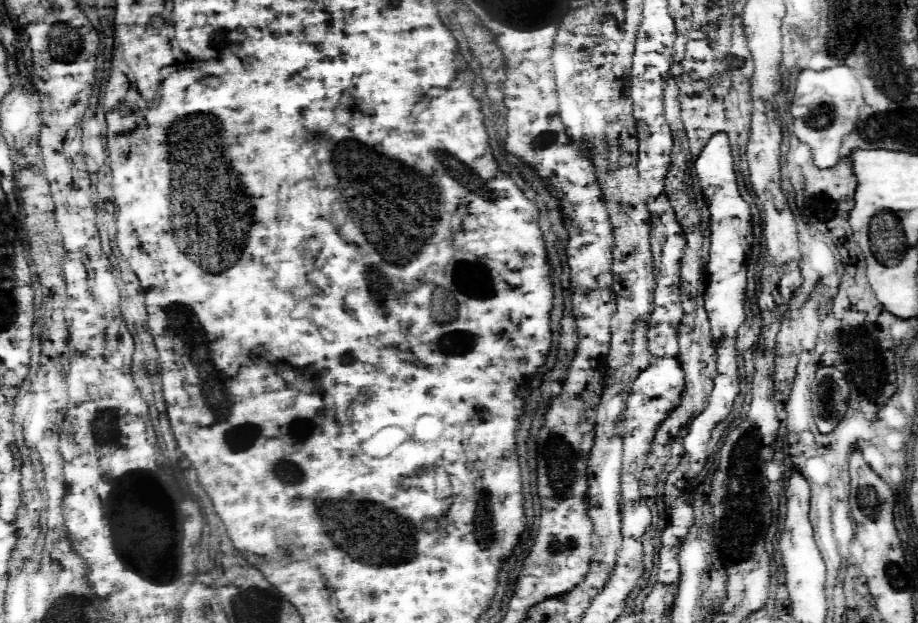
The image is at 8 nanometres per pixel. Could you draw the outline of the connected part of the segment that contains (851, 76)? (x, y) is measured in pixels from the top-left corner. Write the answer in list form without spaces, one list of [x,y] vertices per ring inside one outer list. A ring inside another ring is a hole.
[[[834,66],[822,72],[802,70],[790,112],[794,116],[794,134],[812,148],[814,162],[818,168],[832,168],[840,160],[842,140],[854,130],[858,120],[858,110],[864,104],[860,82],[850,66]]]

